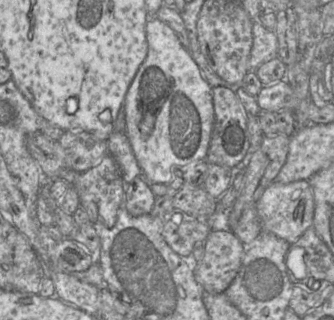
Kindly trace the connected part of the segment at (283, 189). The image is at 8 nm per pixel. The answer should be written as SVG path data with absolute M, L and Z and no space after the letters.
M299 180L287 184L272 182L256 202L262 231L271 233L290 245L295 243L304 232L313 227L314 197L308 180Z

